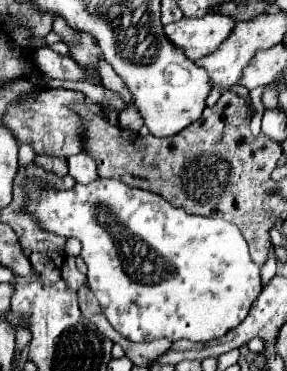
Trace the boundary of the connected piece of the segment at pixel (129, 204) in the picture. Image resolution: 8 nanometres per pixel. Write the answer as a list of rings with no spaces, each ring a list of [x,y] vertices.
[[[96,179],[88,185],[74,185],[68,191],[52,191],[52,189],[42,191],[42,189],[36,187],[34,181],[28,181],[28,195],[30,195],[30,201],[26,203],[26,211],[30,211],[34,215],[34,219],[38,219],[40,225],[46,231],[52,231],[52,233],[58,233],[58,235],[64,235],[64,237],[76,237],[82,243],[80,257],[88,265],[88,273],[86,273],[88,287],[96,295],[96,299],[100,301],[100,307],[102,307],[106,319],[110,321],[110,325],[130,341],[154,341],[154,339],[162,339],[162,337],[166,337],[170,341],[178,341],[178,339],[188,339],[188,341],[218,339],[218,337],[226,335],[230,329],[234,329],[242,319],[246,319],[254,299],[260,293],[260,275],[258,275],[260,269],[250,259],[246,239],[242,237],[238,227],[228,223],[228,221],[212,219],[212,217],[194,217],[194,215],[186,213],[184,209],[170,205],[164,197],[158,197],[156,193],[150,193],[150,191],[134,189],[134,187],[130,187],[130,185],[126,185],[118,179]]]

